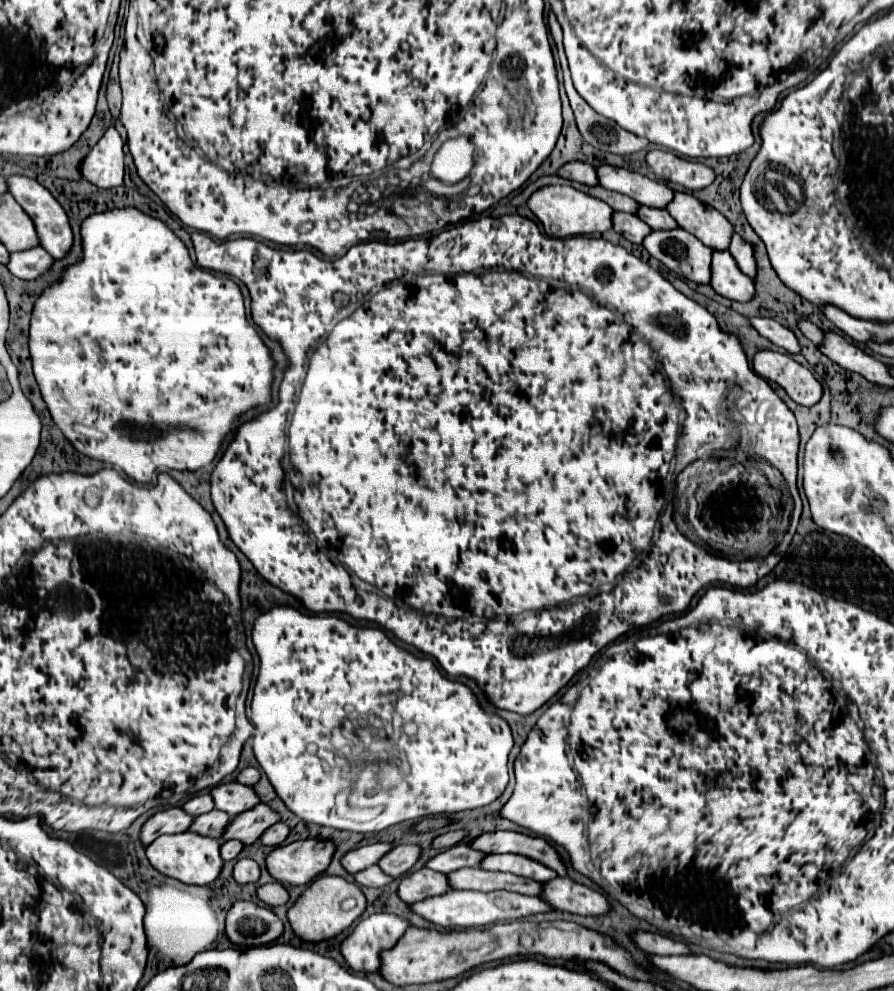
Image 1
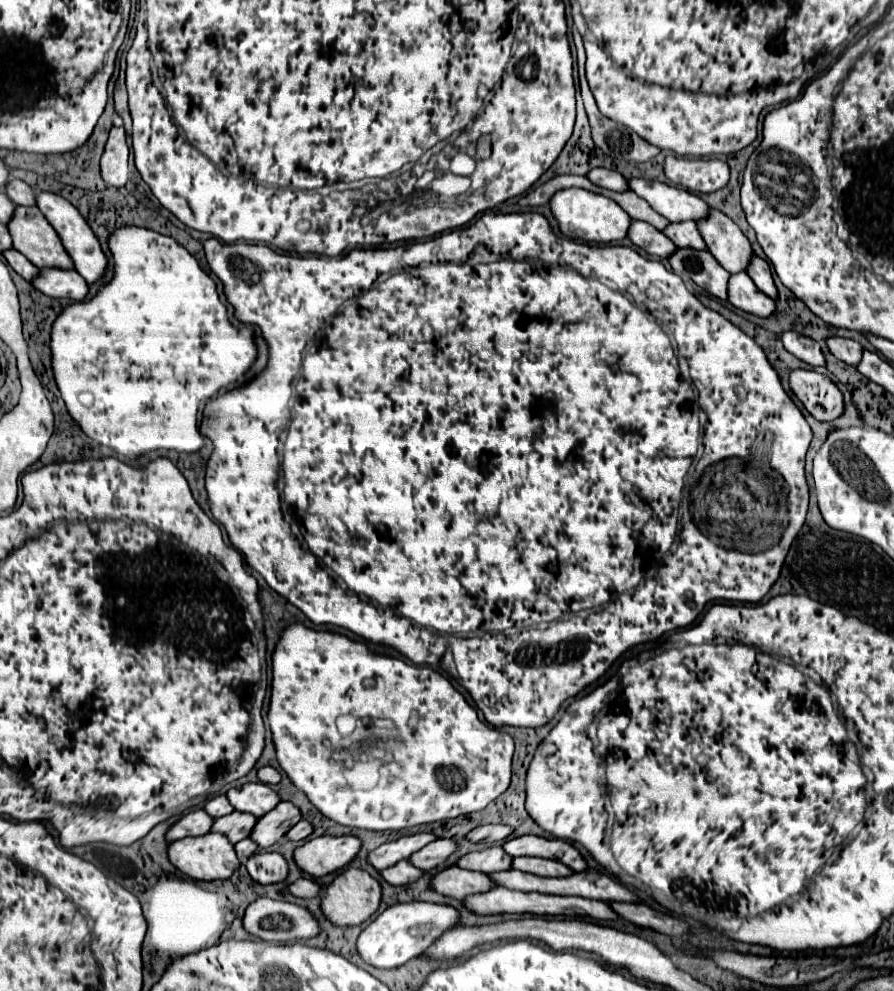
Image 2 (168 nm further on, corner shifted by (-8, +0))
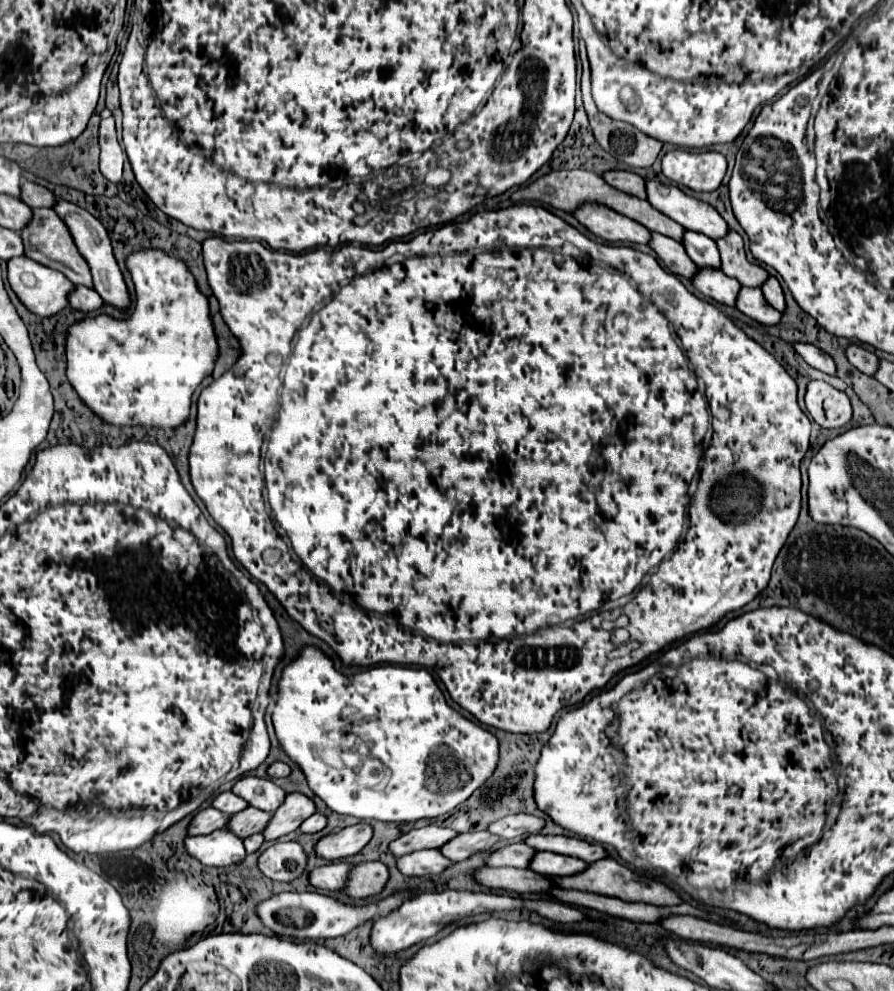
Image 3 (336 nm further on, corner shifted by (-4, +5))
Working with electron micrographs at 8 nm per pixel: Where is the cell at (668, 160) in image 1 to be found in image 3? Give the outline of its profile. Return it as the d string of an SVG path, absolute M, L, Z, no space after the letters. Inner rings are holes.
M675 149L663 155L661 167L663 175L677 185L685 185L693 191L715 191L725 177L727 161L715 151L691 153Z

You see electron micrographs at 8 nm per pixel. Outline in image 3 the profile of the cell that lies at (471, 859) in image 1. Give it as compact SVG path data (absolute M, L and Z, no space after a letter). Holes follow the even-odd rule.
M511 843L511 845L489 851L485 863L489 867L519 867L519 869L525 869L529 865L529 859L533 857L533 853L535 853L535 849L527 847L525 843Z

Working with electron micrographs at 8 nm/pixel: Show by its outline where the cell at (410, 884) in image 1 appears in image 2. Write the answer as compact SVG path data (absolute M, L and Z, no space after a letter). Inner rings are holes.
M451 866L443 872L439 872L433 878L431 886L439 894L463 900L471 894L481 894L481 892L489 892L489 890L497 888L497 882L489 874L481 874L481 872L465 870L465 868L459 868L459 866Z

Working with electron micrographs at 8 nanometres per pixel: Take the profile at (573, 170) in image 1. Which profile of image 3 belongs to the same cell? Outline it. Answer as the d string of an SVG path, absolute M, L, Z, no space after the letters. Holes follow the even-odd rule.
M607 171L601 175L609 185L635 197L645 197L645 179L631 171Z

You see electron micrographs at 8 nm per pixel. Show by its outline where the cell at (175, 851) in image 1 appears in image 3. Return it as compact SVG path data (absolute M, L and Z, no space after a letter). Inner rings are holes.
M225 829L213 831L209 835L187 837L185 849L191 857L195 857L199 863L207 867L225 867L241 863L247 855L243 841Z

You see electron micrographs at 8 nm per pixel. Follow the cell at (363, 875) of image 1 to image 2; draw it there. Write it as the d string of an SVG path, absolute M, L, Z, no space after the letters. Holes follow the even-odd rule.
M401 860L391 868L381 870L381 876L389 882L389 884L411 884L415 880L419 880L425 872L421 872L421 868L409 864L409 860Z

